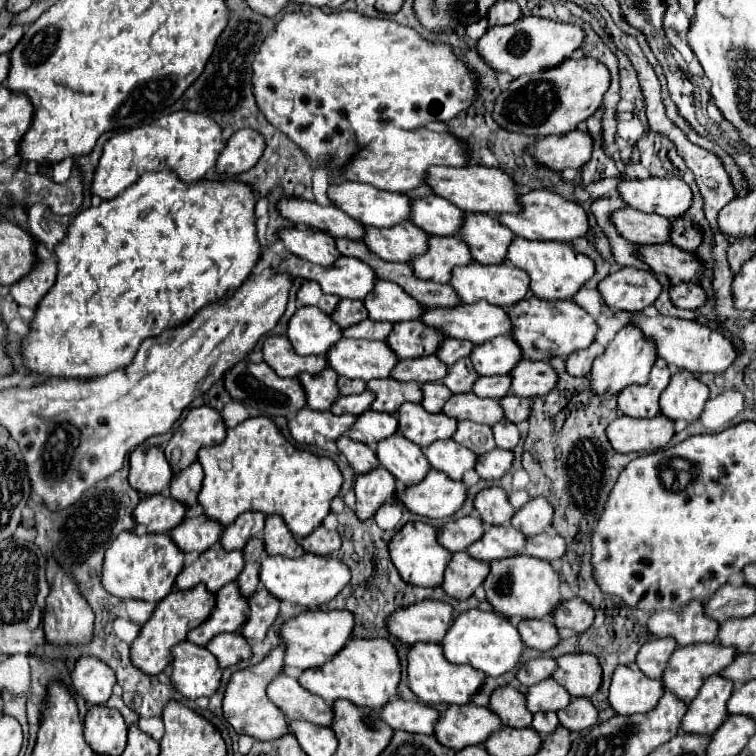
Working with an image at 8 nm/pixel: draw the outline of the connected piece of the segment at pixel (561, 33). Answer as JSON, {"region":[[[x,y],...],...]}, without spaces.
{"region":[[[520,17],[512,25],[488,27],[488,31],[478,39],[478,55],[496,73],[508,73],[510,77],[532,75],[548,67],[560,65],[568,59],[584,41],[584,29],[580,25],[556,23],[542,17]]]}

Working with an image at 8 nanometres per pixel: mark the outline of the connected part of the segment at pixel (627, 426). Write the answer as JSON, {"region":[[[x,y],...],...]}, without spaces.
{"region":[[[656,415],[654,419],[618,417],[606,429],[606,435],[614,451],[652,451],[664,447],[672,439],[674,423],[670,423],[664,415]]]}

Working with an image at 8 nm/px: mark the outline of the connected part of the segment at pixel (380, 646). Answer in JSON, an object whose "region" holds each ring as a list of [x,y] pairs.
{"region":[[[350,639],[328,663],[304,669],[298,683],[312,695],[324,697],[324,701],[346,699],[358,707],[378,709],[396,697],[396,687],[400,683],[400,661],[388,639]]]}

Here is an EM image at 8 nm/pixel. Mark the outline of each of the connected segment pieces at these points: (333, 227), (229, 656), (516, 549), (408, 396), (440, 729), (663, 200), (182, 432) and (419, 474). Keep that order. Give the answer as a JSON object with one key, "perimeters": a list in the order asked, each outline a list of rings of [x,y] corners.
{"perimeters":[[[[280,199],[276,205],[278,213],[292,221],[294,225],[306,225],[310,229],[326,231],[332,237],[350,237],[350,239],[362,239],[364,227],[356,223],[352,217],[344,215],[344,211],[332,207],[332,205],[318,205],[316,201],[306,199]]],[[[240,633],[216,635],[216,639],[212,639],[212,643],[206,645],[206,649],[218,659],[218,665],[222,669],[236,665],[238,661],[248,659],[252,655],[250,643]]],[[[492,525],[484,531],[482,539],[472,543],[466,553],[478,561],[494,561],[524,553],[526,537],[512,525]]],[[[388,377],[388,379],[372,379],[372,383],[368,383],[366,387],[376,397],[372,401],[374,411],[396,413],[398,407],[406,401],[410,401],[410,403],[422,401],[422,391],[420,391],[418,383],[402,383],[402,381]]],[[[474,703],[450,705],[440,715],[434,727],[434,737],[442,745],[460,751],[468,745],[482,745],[500,727],[500,717],[496,717],[488,707],[478,707]]],[[[676,177],[622,181],[618,185],[618,193],[628,207],[634,207],[642,213],[658,213],[670,221],[682,217],[692,203],[690,187]]],[[[202,405],[190,409],[178,431],[168,441],[164,453],[174,473],[186,469],[196,461],[196,453],[204,445],[218,445],[224,441],[226,427],[220,417],[210,405]]],[[[400,433],[382,439],[378,443],[376,457],[380,465],[394,475],[399,493],[412,483],[424,479],[424,475],[430,471],[430,463],[426,461],[422,449],[416,443],[404,439]]]]}

